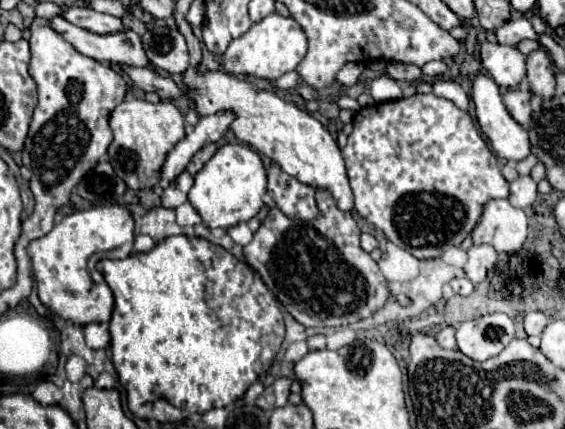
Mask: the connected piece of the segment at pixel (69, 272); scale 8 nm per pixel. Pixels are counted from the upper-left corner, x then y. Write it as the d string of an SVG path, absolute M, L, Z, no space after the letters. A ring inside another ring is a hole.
M94 205L86 211L76 211L66 215L54 229L34 239L28 245L28 255L32 259L34 277L38 283L40 301L58 313L62 319L68 319L76 325L108 321L106 311L82 311L86 307L86 297L92 289L92 279L88 273L88 259L94 253L103 253L111 259L124 259L133 253L134 220L126 205ZM68 263L68 265L64 265Z

